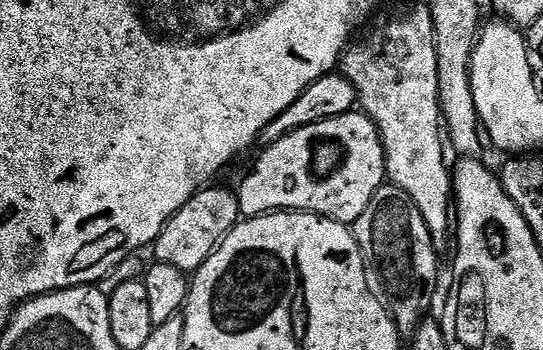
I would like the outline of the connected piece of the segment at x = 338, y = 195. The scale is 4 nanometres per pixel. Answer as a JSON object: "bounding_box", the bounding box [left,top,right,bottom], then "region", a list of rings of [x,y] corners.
{"bounding_box":[238,111,386,227],"region":[[[363,111],[310,123],[306,127],[290,131],[272,145],[264,145],[261,150],[260,158],[253,163],[252,170],[245,175],[244,182],[238,188],[240,215],[244,219],[263,217],[266,213],[277,211],[295,211],[317,213],[320,217],[328,217],[352,227],[362,211],[370,207],[370,199],[374,199],[374,195],[386,181],[384,144],[376,130],[376,124]]]}

